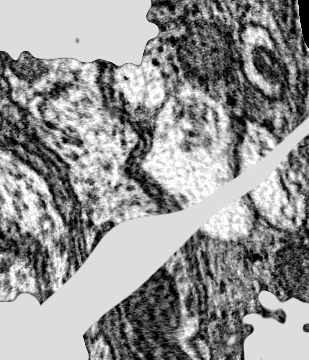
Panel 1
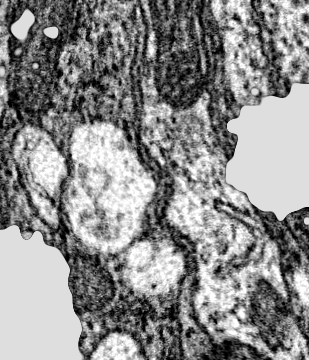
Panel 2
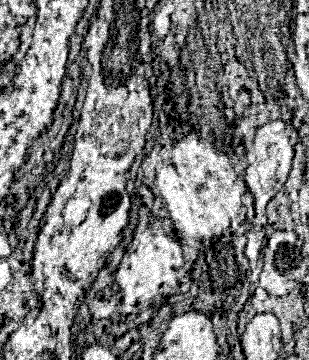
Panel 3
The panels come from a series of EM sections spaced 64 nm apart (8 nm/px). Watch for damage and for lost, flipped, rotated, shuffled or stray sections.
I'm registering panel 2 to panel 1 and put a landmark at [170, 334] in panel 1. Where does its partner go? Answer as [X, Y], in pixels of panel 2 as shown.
[166, 49]

